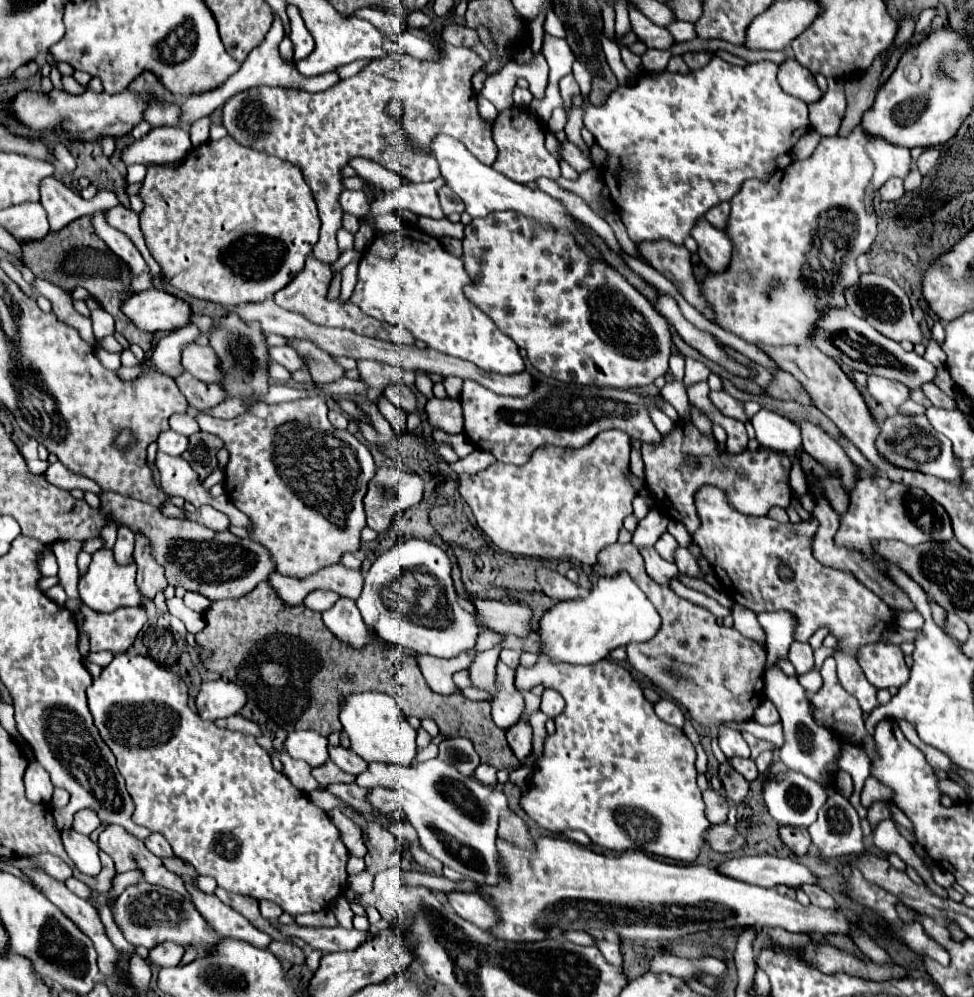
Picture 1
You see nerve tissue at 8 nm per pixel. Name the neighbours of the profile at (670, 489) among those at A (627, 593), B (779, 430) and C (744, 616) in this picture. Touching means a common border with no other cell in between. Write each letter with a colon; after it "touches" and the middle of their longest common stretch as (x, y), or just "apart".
A: apart
B: touches (773, 449)
C: apart

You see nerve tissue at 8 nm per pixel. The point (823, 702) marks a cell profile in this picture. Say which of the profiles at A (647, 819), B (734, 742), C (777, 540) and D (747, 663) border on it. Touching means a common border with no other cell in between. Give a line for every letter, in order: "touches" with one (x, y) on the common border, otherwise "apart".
A: apart
B: apart
C: touches (845, 689)
D: apart

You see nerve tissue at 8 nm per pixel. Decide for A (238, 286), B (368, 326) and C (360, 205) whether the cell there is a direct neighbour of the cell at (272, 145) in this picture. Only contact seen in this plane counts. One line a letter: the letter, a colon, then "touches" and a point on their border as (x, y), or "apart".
A: touches (302, 176)
B: touches (320, 259)
C: touches (339, 202)

